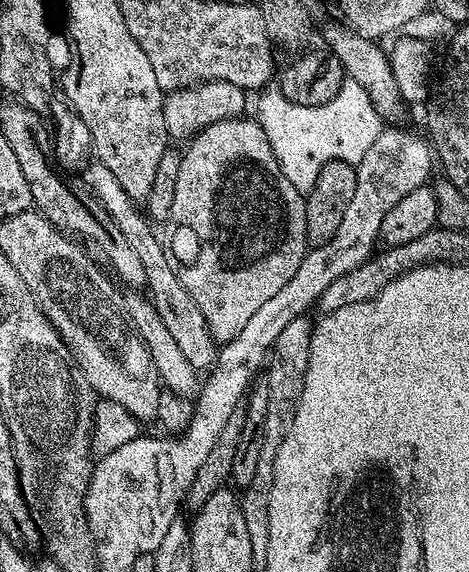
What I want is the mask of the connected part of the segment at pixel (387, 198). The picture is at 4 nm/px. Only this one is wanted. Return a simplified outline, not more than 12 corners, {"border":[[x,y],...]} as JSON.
{"border":[[381,128],[334,239],[219,346],[188,428],[168,441],[172,494],[265,368],[282,327],[373,256],[382,219],[429,184],[434,149]]}

